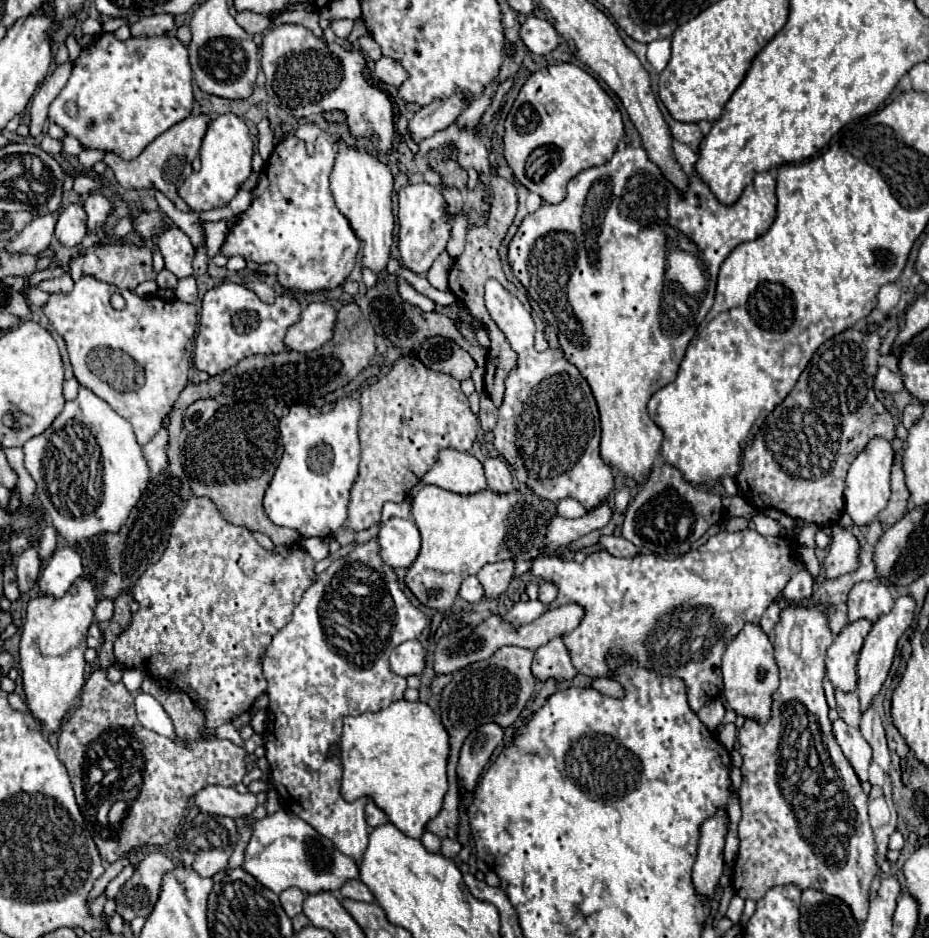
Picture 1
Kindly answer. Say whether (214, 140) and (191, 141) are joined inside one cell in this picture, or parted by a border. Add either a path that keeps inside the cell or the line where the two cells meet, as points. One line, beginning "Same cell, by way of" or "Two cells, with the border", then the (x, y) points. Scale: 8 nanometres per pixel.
Two cells, with the border (199, 157), (201, 145), (203, 139), (205, 138), (206, 130), (209, 128), (209, 123), (212, 121), (212, 117)

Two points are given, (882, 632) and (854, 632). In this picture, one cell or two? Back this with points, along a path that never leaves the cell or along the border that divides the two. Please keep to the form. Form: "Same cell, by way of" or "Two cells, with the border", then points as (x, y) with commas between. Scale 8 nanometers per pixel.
Two cells, with the border (857, 692), (858, 654), (861, 653), (861, 649), (864, 645), (865, 639), (867, 638), (869, 631), (871, 631), (872, 629), (872, 624)

